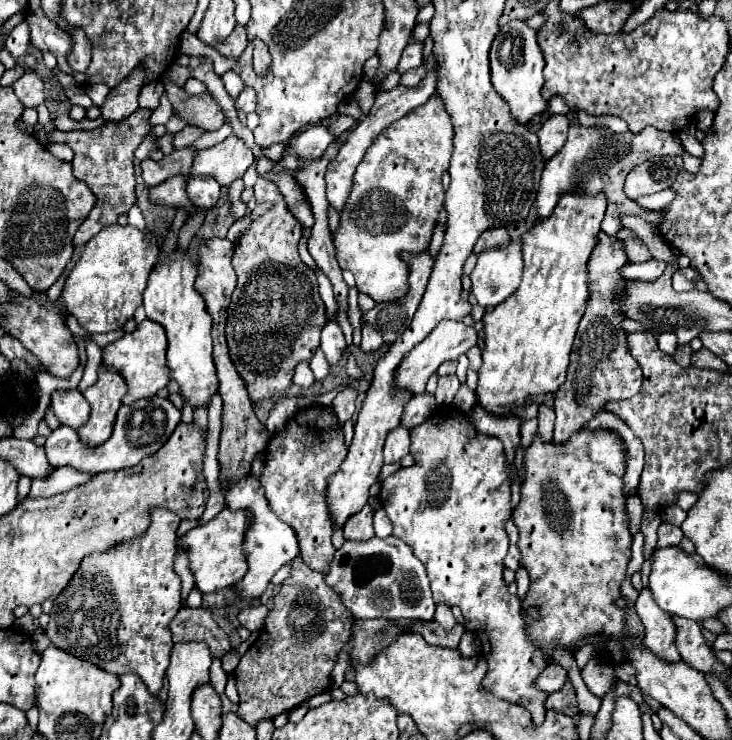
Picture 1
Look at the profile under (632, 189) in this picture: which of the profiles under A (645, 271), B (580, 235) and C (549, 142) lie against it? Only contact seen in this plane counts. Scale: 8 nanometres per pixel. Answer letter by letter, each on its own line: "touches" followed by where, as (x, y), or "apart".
A: apart
B: apart
C: apart

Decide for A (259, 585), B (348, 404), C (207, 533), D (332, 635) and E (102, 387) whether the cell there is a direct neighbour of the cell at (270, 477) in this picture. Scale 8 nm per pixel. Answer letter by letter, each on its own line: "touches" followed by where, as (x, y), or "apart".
A: touches (280, 517)
B: touches (336, 416)
C: apart
D: touches (311, 567)
E: apart

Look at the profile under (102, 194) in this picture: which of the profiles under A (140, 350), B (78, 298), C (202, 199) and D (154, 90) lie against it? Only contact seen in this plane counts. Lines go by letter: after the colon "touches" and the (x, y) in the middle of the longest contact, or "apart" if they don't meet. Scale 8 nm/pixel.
A: apart
B: touches (97, 232)
C: apart
D: touches (145, 108)

